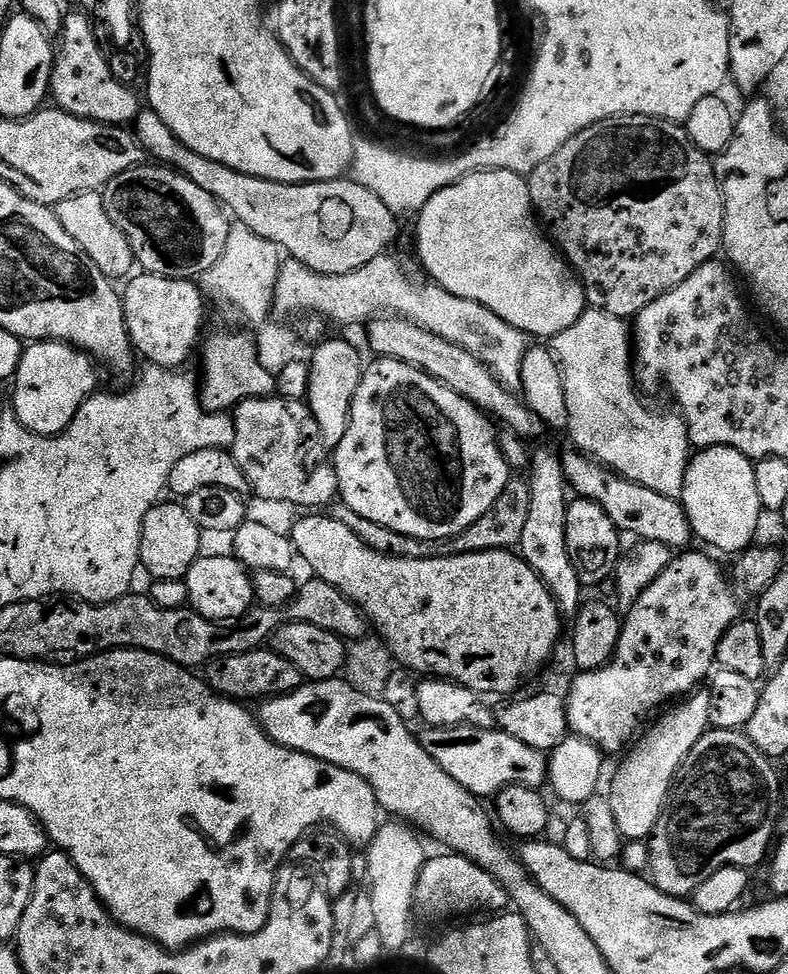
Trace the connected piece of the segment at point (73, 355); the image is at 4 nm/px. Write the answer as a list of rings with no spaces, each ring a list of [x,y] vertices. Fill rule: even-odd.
[[[57,340],[29,343],[11,385],[11,411],[26,430],[39,436],[61,436],[74,422],[82,402],[97,391],[96,368],[98,364],[93,357],[70,344]]]

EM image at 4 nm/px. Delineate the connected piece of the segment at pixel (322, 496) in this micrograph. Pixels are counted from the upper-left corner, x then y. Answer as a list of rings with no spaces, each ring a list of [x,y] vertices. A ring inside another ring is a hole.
[[[276,394],[258,396],[237,405],[234,419],[234,442],[230,451],[234,462],[242,466],[242,472],[248,479],[248,487],[253,493],[256,491],[262,499],[273,500],[276,504],[297,504],[298,507],[304,508],[300,510],[324,510],[337,499],[338,478],[335,467],[328,466],[325,472],[316,472],[312,480],[308,480],[308,468],[304,465],[304,459],[308,456],[308,443],[311,442],[312,436],[314,440],[318,429],[312,409],[305,401],[287,401]]]

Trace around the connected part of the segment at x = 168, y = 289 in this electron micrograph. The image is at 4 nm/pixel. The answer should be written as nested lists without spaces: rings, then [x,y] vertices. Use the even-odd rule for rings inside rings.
[[[136,274],[123,289],[124,317],[133,349],[157,368],[180,370],[192,356],[204,328],[206,297],[199,283],[171,280],[165,276]],[[144,355],[144,356],[143,356]]]

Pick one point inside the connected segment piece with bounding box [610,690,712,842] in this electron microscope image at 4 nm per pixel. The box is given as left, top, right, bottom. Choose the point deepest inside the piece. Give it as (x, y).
(640, 789)

